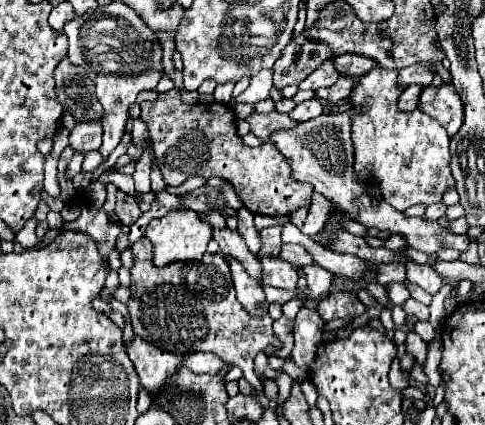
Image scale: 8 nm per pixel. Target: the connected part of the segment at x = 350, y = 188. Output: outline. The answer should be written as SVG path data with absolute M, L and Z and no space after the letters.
M354 110L342 112L342 114L322 114L310 122L298 124L292 130L276 130L270 134L270 142L284 154L288 160L292 174L298 182L312 184L318 194L328 198L334 206L338 206L342 212L346 212L352 220L366 228L378 228L382 232L398 234L406 240L406 244L414 250L436 254L440 248L456 248L458 252L468 250L468 236L456 236L450 230L442 228L437 221L426 218L410 218L402 212L394 210L390 204L380 200L378 204L372 204L372 196L354 180L354 168L352 168L352 140L350 140L350 120L354 118Z

